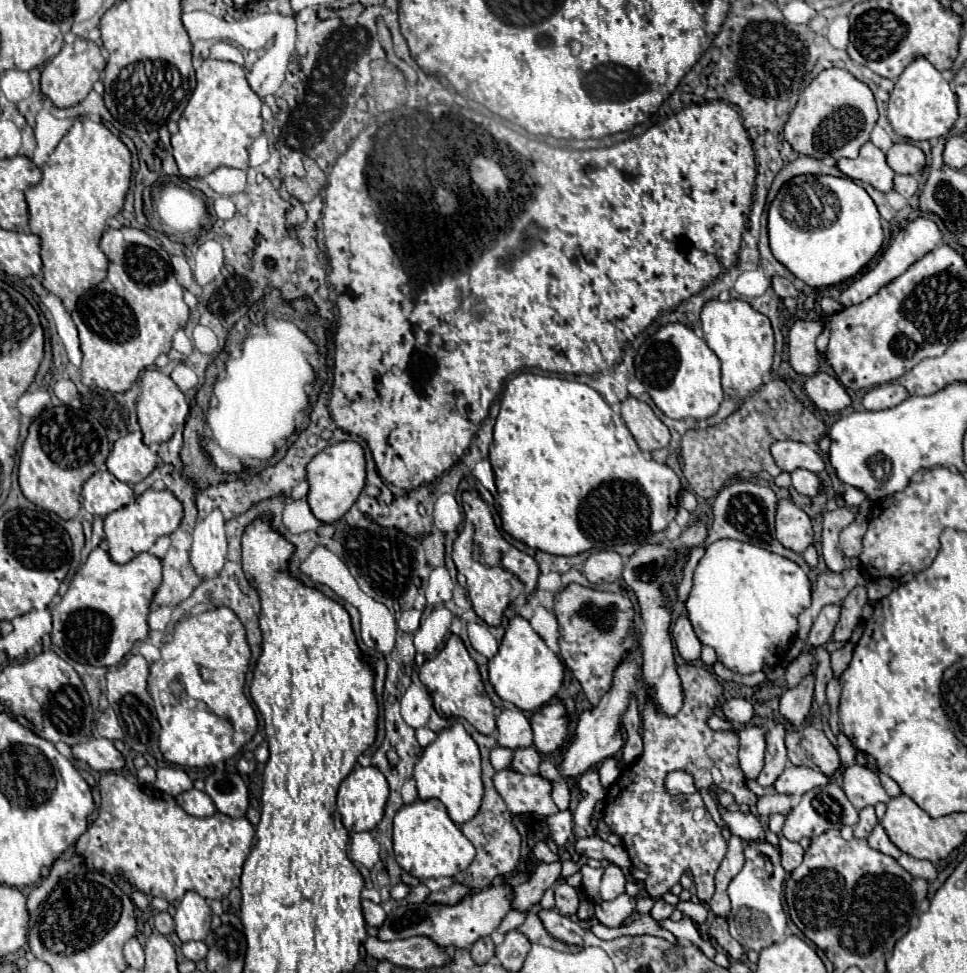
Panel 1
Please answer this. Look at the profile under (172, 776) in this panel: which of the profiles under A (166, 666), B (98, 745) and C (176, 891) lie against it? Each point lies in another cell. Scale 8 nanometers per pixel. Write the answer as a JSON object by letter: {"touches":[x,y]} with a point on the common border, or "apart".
{"A":{"touches":[176,766]},"B":"apart","C":{"touches":[162,791]}}

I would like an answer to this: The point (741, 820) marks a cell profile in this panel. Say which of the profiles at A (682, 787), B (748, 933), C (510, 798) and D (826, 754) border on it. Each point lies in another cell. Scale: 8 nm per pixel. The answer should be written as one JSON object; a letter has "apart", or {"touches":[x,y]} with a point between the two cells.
{"A":"apart","B":{"touches":[755,841]},"C":"apart","D":"apart"}

